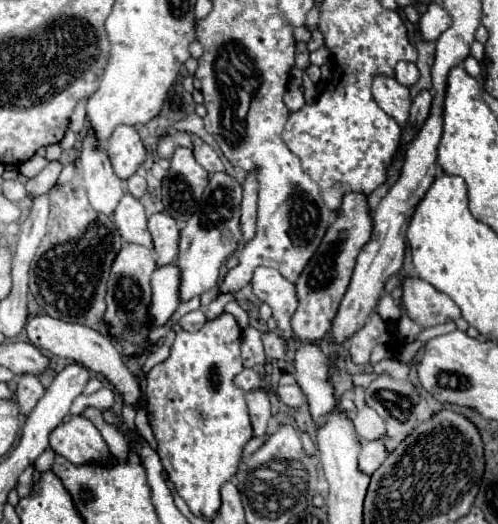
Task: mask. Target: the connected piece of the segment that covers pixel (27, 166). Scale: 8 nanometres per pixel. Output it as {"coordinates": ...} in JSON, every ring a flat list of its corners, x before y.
{"coordinates":[[33,155,33,157,31,157,27,163,23,163,19,169,21,169,21,173,23,173,25,177,31,179,31,177,35,177,47,163,49,163,49,161,47,161,45,157,41,157,41,155]]}

